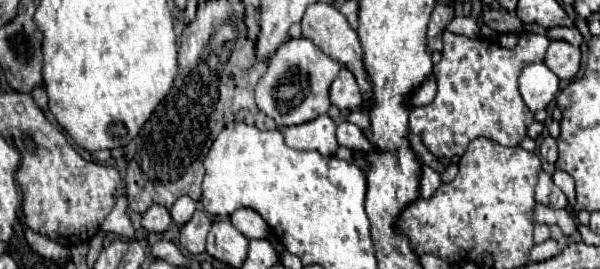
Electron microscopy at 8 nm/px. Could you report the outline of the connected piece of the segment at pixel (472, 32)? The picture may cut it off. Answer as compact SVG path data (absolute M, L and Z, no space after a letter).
M455 17L447 29L451 33L457 33L457 35L465 35L465 37L479 37L479 25L473 17Z

